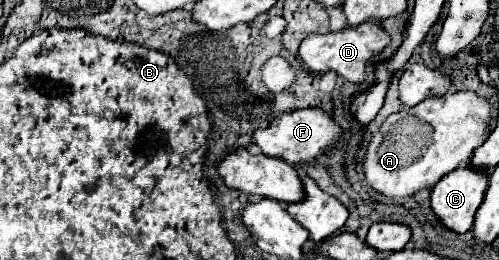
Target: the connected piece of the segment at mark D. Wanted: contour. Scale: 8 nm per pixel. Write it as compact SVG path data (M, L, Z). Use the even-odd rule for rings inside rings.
M363 22L355 28L345 28L341 32L329 32L329 34L311 34L307 36L299 46L299 60L305 64L309 72L327 72L333 70L339 76L343 76L347 82L363 82L365 78L365 66L373 60L377 52L381 52L389 42L389 34L375 22Z

